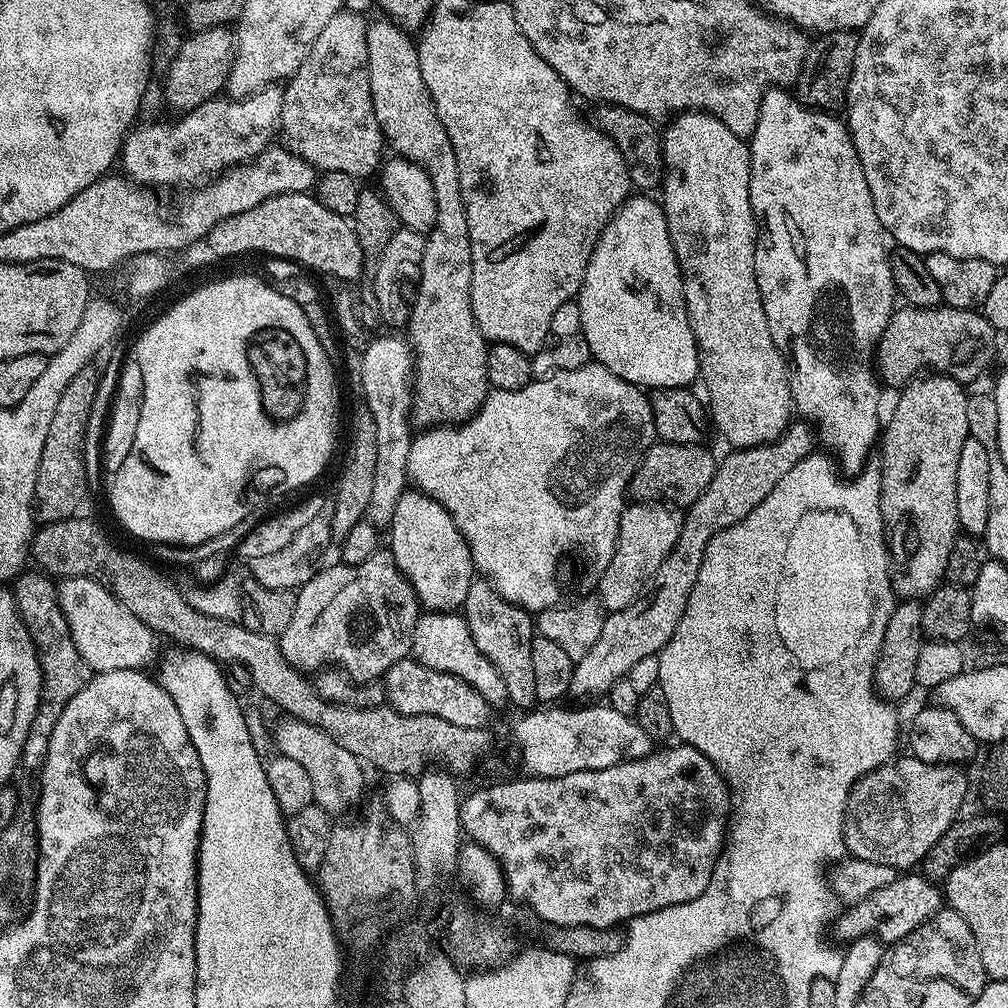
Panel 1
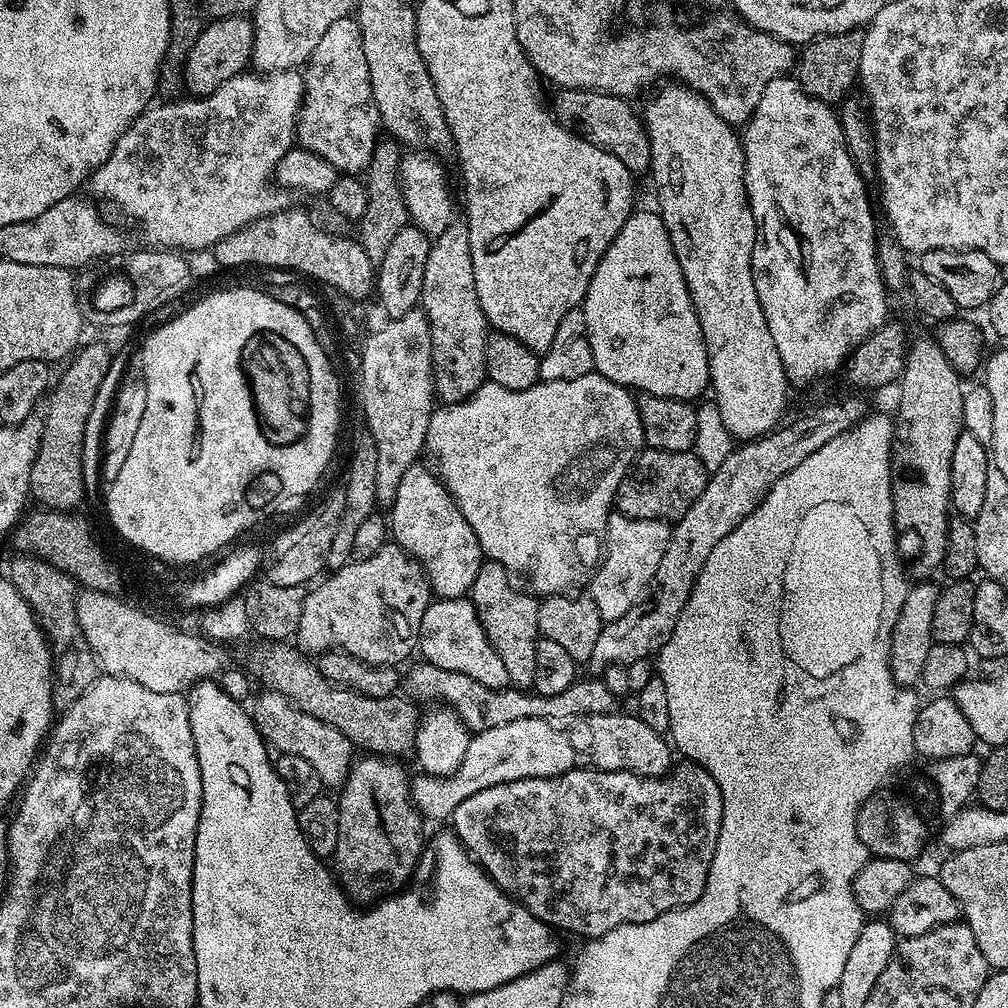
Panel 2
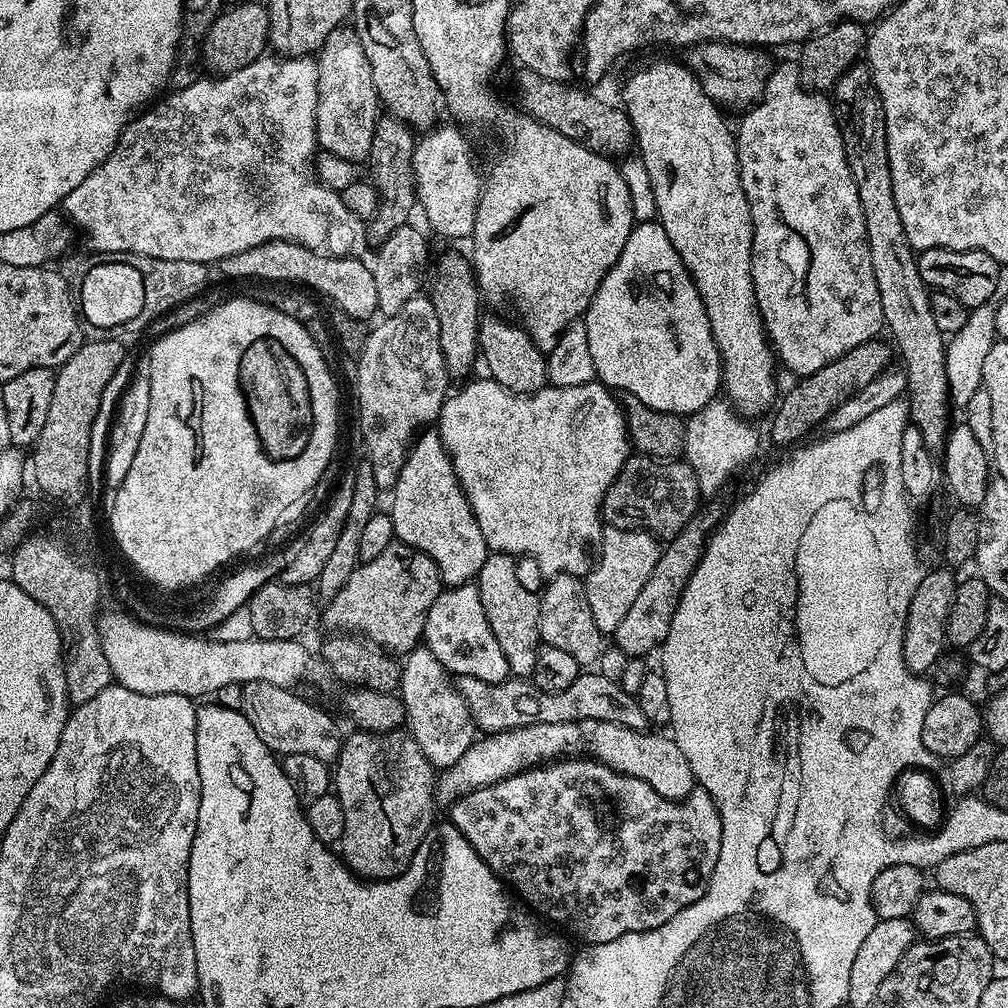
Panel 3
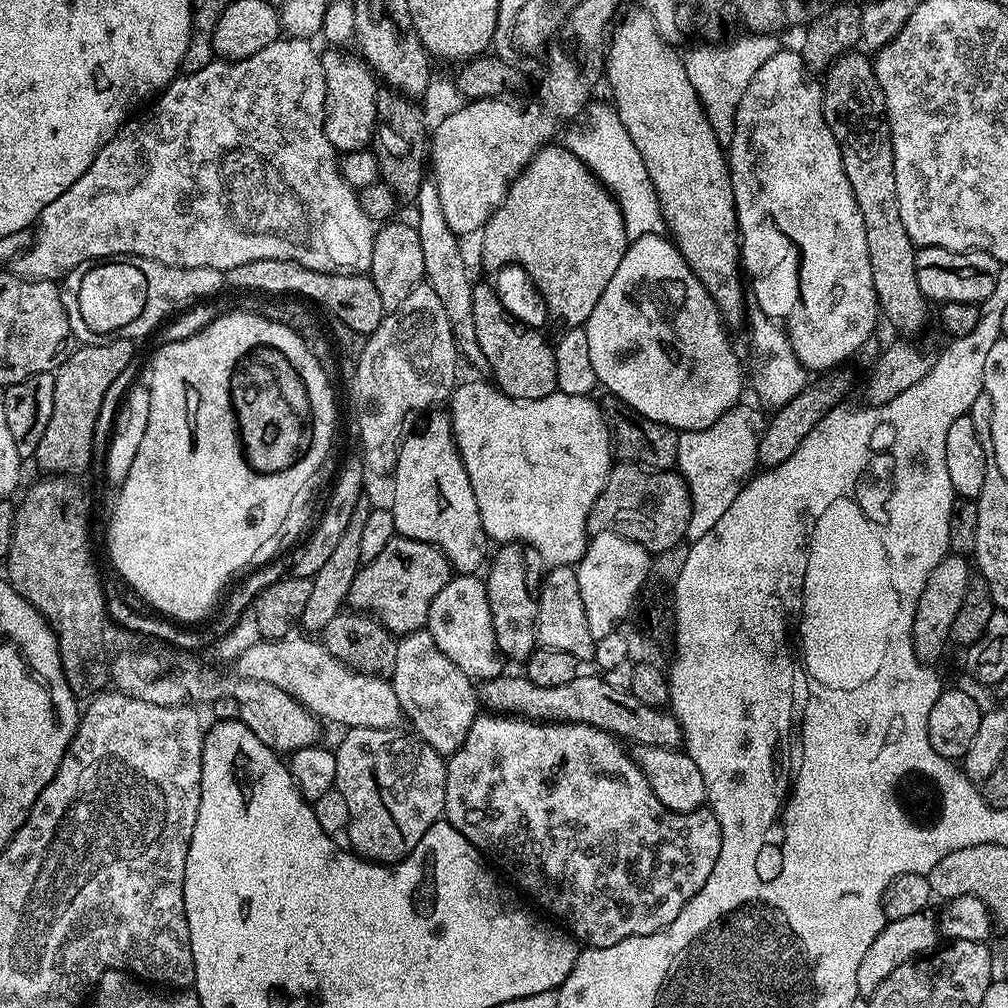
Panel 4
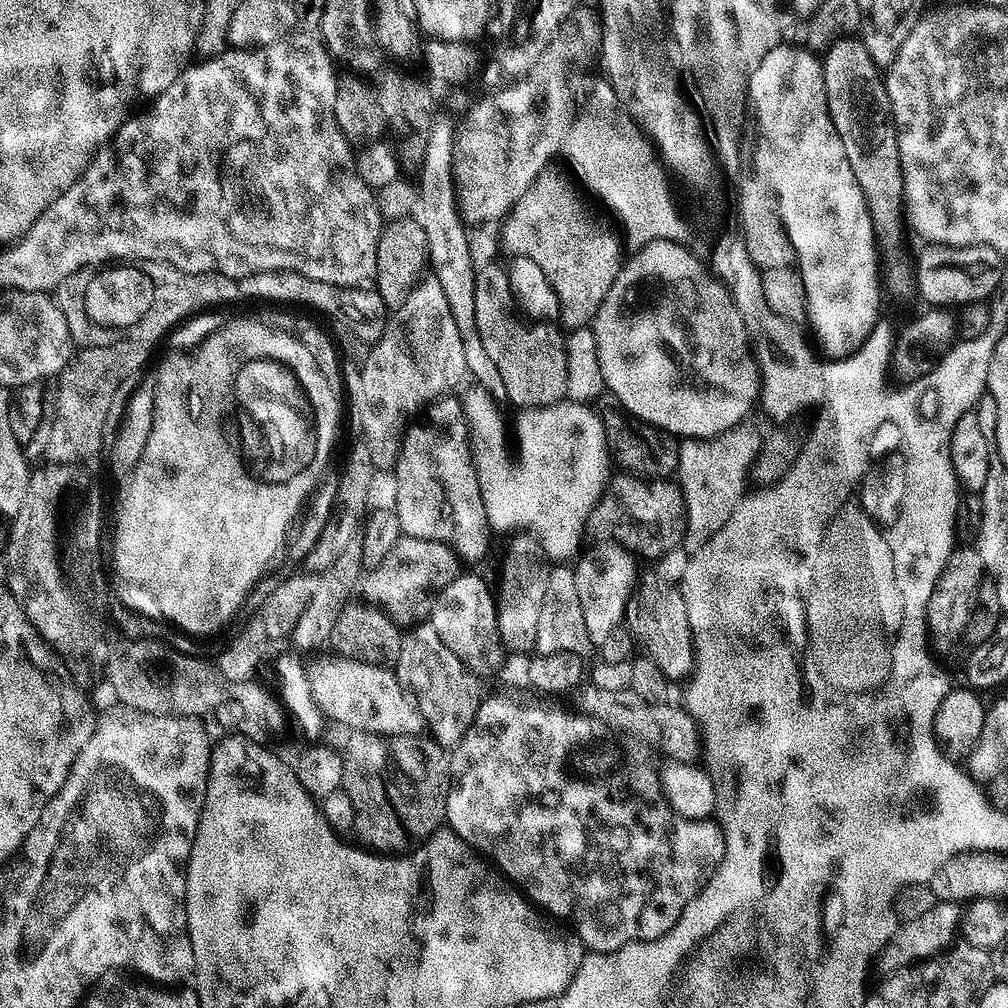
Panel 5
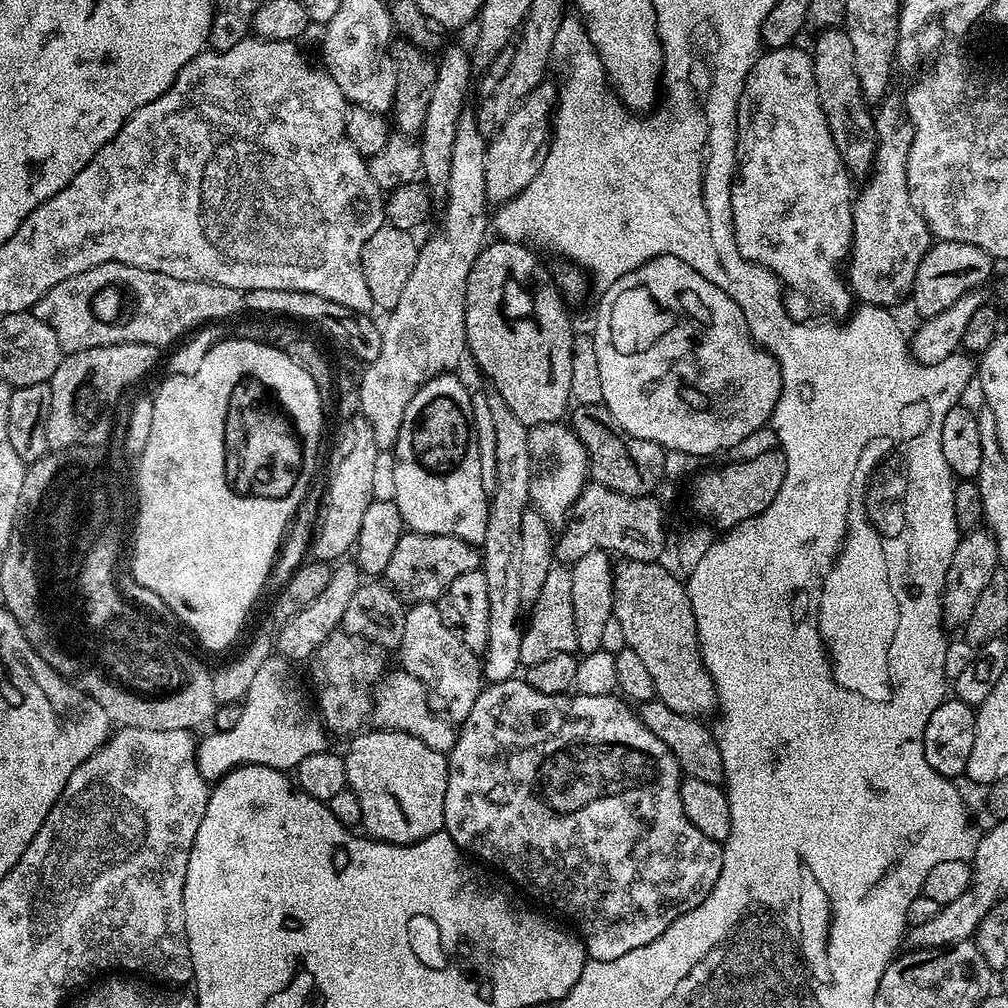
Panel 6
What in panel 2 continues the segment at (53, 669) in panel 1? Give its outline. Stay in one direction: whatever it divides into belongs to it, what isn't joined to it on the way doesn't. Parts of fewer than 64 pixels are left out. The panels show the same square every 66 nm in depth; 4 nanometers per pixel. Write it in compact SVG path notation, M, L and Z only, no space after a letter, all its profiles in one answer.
M20 554L15 557L12 569L6 575L12 584L26 598L26 602L32 608L32 613L40 621L40 627L44 630L44 635L48 637L48 647L52 649L52 659L54 661L54 679L52 682L52 707L56 710L63 710L72 705L90 686L98 679L98 661L92 653L92 648L86 642L82 634L82 626L78 624L78 610L76 609L76 597L78 595L78 585L71 576L60 572L54 566L50 566L45 560L38 560L35 556Z

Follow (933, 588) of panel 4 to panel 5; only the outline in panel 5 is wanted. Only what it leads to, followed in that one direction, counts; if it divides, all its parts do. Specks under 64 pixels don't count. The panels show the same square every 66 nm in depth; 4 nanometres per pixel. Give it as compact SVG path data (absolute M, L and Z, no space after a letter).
M957 546L953 548L944 573L934 586L934 594L928 603L928 634L930 644L937 653L948 652L956 643L961 643L966 622L976 605L976 595L980 583L986 579L982 554L975 546Z

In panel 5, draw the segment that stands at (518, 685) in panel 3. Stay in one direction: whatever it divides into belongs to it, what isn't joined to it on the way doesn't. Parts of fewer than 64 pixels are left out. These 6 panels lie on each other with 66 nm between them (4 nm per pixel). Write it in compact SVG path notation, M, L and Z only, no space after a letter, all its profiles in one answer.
M588 686L583 689L583 709L594 714L601 724L621 733L629 732L648 744L653 744L660 752L668 755L669 761L678 764L695 764L702 756L702 739L700 727L696 725L696 719L692 717L688 709L679 703L650 702L646 698L638 698L628 688L622 690L598 690Z

